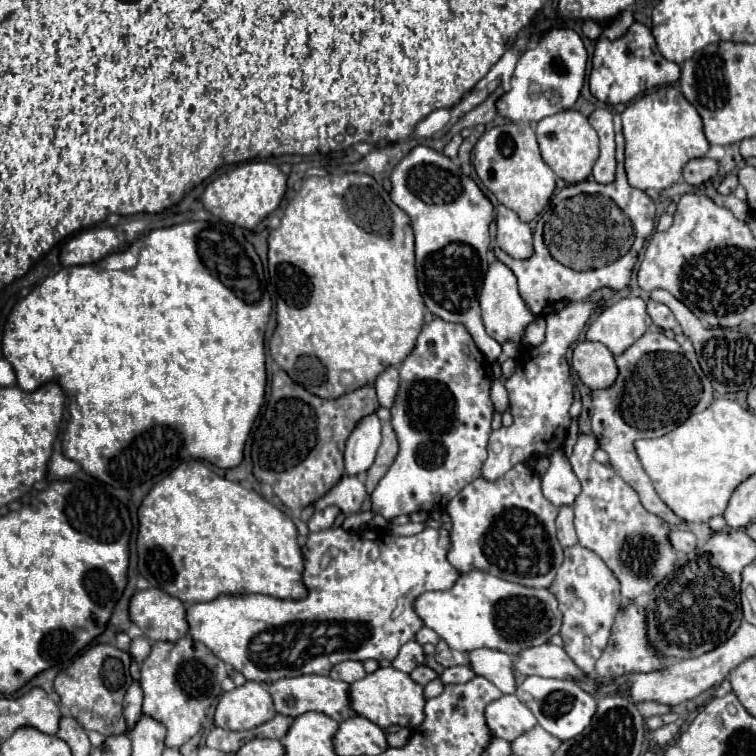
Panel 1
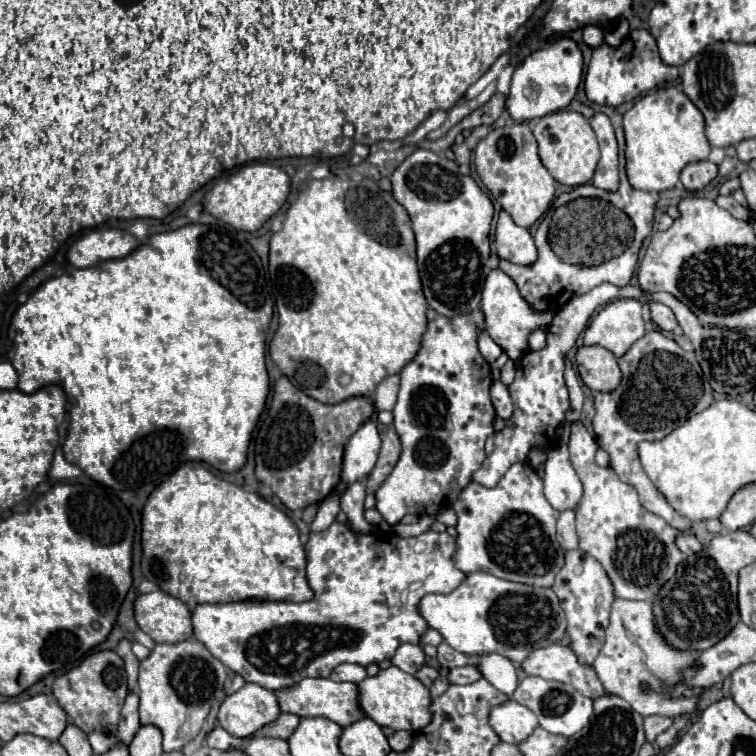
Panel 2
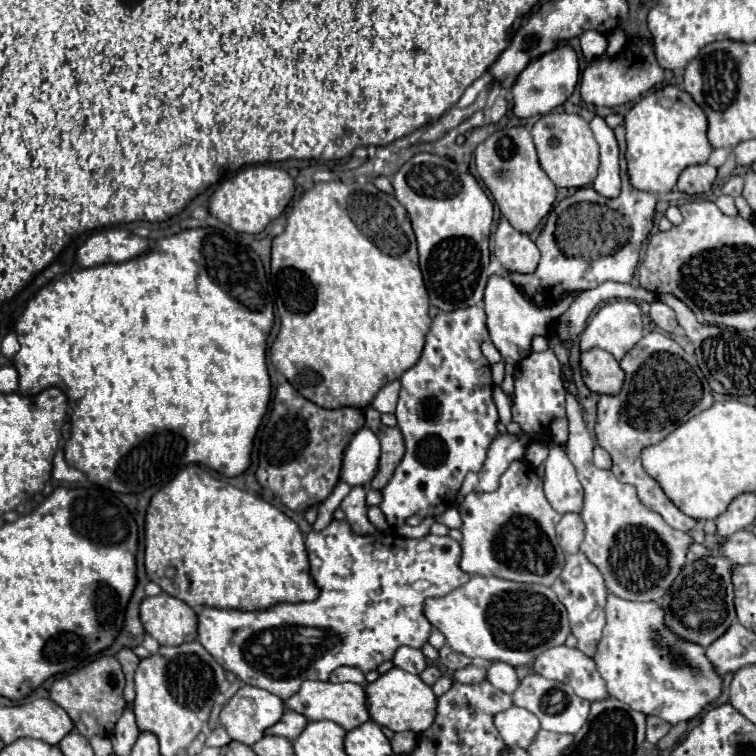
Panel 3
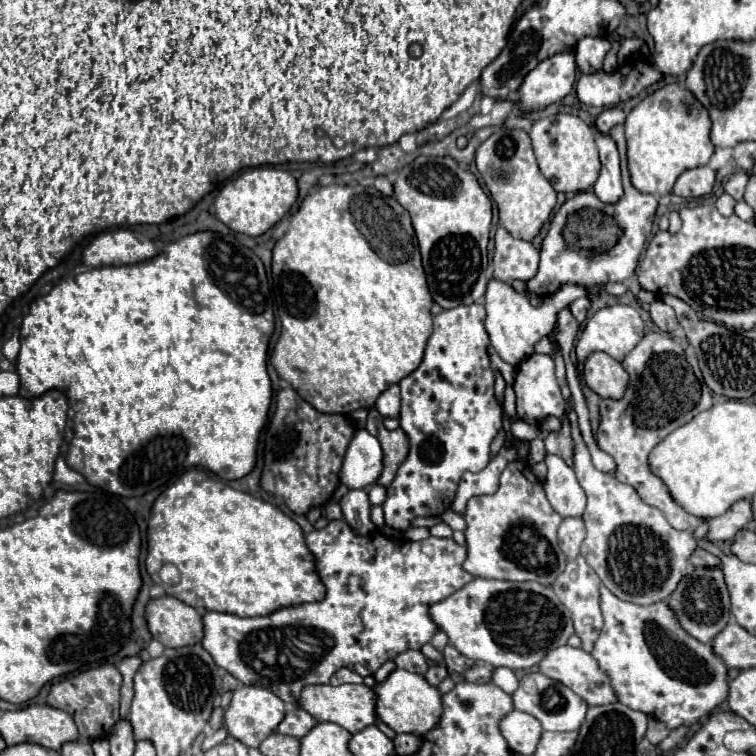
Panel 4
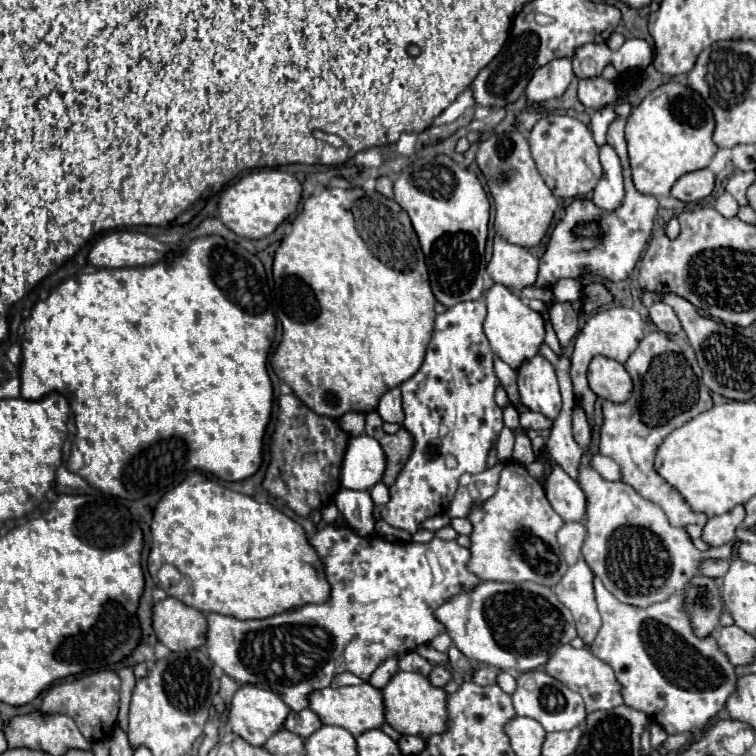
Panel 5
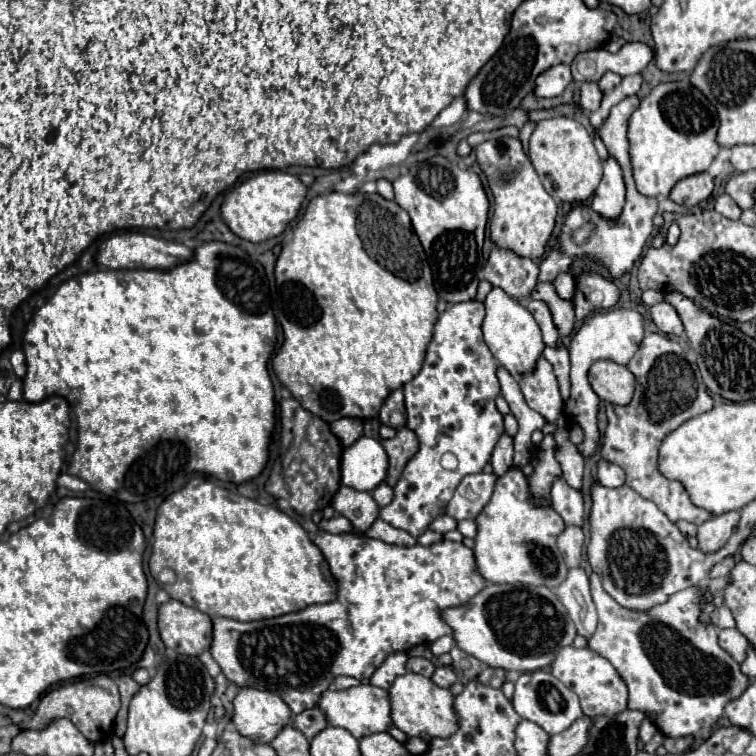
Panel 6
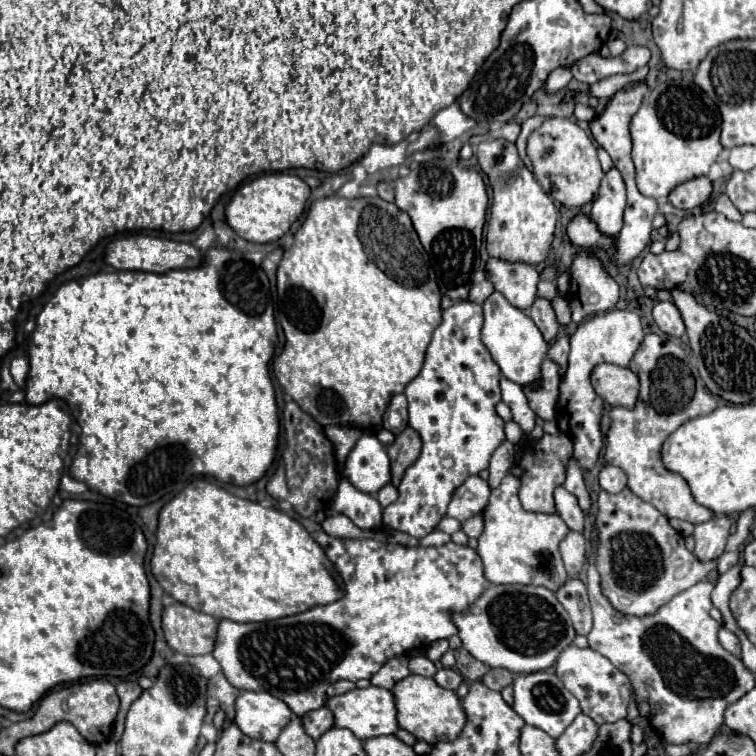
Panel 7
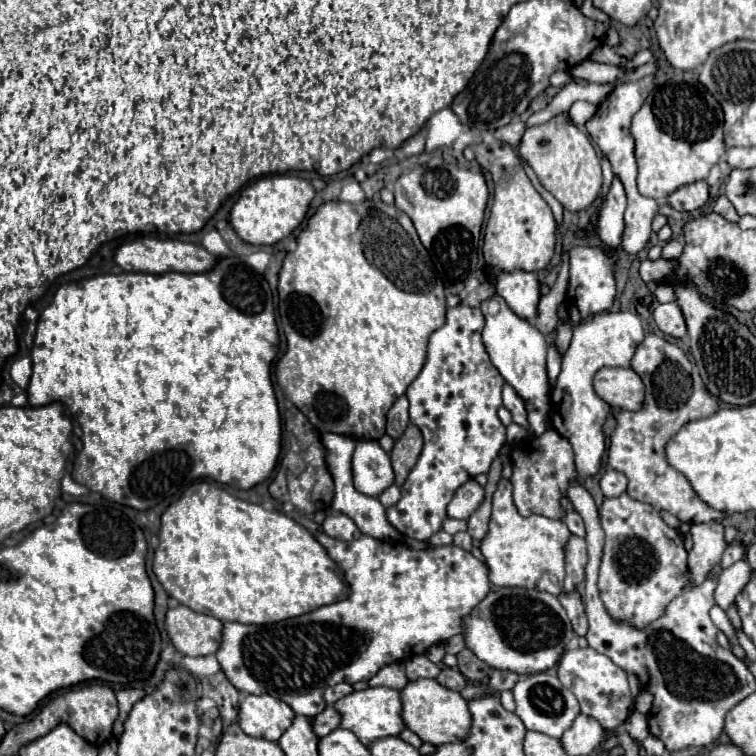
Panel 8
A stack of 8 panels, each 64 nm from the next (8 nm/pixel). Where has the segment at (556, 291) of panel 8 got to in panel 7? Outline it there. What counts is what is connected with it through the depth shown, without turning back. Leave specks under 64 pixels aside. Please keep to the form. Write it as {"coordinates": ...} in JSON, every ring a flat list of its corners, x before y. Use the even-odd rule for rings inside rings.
{"coordinates":[[544,298,534,300,534,304,530,308,526,308,526,314,536,322,536,326,540,328,546,342,554,340,556,334,560,332,560,324,556,320,556,314,552,310,550,300,544,300]]}

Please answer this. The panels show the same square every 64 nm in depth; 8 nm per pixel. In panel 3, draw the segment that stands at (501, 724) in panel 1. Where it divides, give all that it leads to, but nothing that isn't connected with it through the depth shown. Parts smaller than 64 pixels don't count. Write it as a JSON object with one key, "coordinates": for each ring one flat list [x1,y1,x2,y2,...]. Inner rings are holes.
{"coordinates":[[510,706,508,710,498,712,494,716,494,726,498,728,506,746,526,748,532,742,532,738,536,736,540,722,526,708]]}

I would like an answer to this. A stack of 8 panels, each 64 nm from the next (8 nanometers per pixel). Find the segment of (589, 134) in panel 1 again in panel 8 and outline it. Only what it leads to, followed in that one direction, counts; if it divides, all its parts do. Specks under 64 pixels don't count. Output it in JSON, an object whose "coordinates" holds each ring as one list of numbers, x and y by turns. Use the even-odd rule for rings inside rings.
{"coordinates":[[556,116,546,124,528,128,520,142,520,156,528,160,540,184,568,210,584,210,592,206,602,188,602,170,590,138,578,130,568,116]]}

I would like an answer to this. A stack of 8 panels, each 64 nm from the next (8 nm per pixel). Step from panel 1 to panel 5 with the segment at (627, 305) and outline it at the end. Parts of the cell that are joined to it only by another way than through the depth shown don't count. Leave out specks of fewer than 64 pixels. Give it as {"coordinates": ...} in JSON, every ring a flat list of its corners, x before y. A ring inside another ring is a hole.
{"coordinates":[[616,306,616,308,608,308,604,312,598,312,594,316,590,316,584,324,584,328,580,330,578,338,576,338,576,344,574,344,574,354,572,354,572,368,570,368,570,374,572,374,572,384,574,384,574,394,578,396,578,402,580,406,586,410,588,418,592,414,592,408,594,408,594,400,596,400,596,394,588,388,588,382,586,382,586,368,590,364,590,360,596,356,596,354,602,354,606,358,612,358,616,362,626,362,628,356,636,350,638,342,644,338,644,322,640,318,640,314,634,310,634,308,626,308,626,306]]}

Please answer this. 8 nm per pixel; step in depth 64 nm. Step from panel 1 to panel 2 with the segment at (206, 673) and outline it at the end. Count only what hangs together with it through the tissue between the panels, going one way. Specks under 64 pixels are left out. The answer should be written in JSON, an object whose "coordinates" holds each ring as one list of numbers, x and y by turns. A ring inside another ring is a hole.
{"coordinates":[[196,638,176,644,156,644,150,656,140,662,140,724,154,724,162,730,164,752,180,750,200,732,216,700,216,692,224,686,226,678,226,666]]}

